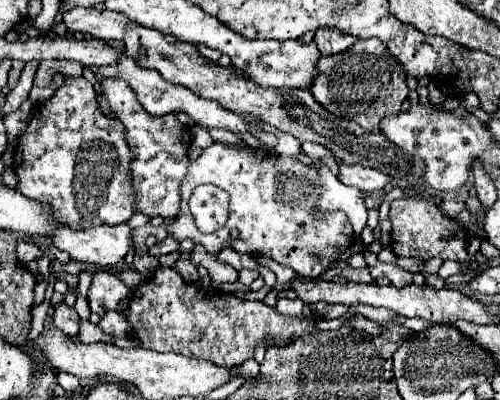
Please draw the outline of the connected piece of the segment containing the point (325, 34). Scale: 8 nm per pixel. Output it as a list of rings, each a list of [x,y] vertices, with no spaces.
[[[330,27],[318,29],[316,37],[314,37],[314,43],[320,47],[320,51],[322,51],[324,57],[342,53],[348,47],[352,47],[356,41],[358,39],[354,35],[348,35],[348,33],[342,33],[340,29],[330,29]]]

